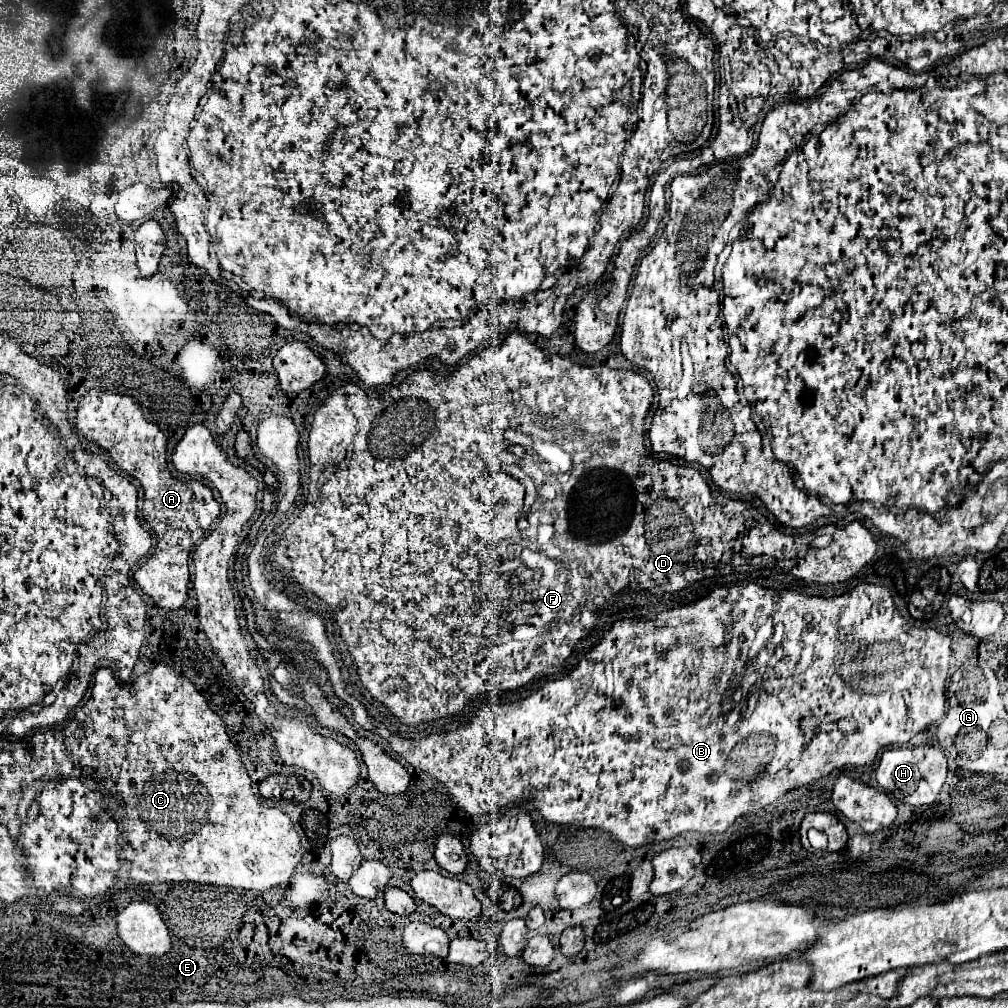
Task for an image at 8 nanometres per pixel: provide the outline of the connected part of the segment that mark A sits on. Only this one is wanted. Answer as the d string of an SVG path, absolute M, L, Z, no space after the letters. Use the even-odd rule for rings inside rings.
M90 389L76 407L76 427L90 441L96 441L102 449L106 449L118 469L140 481L144 489L142 513L146 525L156 535L156 545L148 561L134 573L134 579L158 607L168 611L180 609L188 601L190 553L194 545L204 539L210 523L220 515L220 505L202 481L178 479L172 475L166 459L168 435L156 423L146 421L138 399L114 391Z

